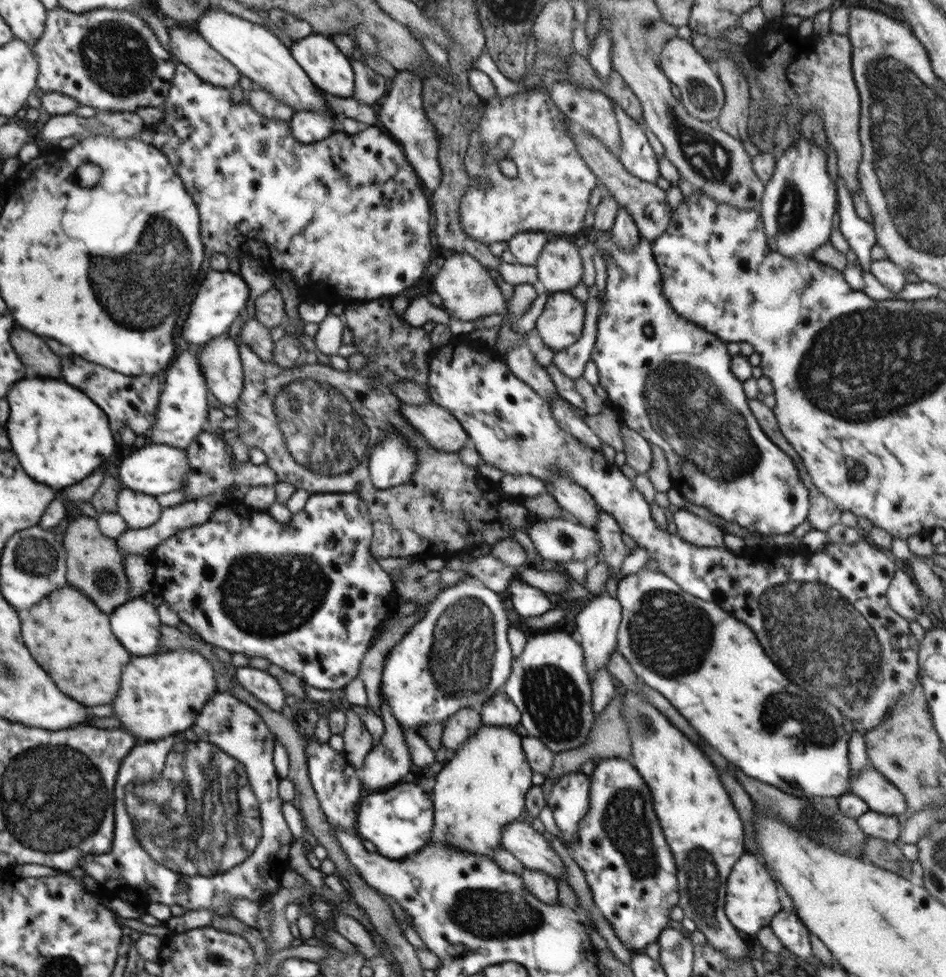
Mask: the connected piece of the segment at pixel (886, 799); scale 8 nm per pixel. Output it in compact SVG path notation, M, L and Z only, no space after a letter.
M870 763L857 776L850 776L850 788L866 801L870 811L890 817L909 812L904 795Z

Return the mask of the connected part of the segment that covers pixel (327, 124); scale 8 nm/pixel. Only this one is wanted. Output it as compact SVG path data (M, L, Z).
M315 110L295 112L288 123L294 139L304 145L320 142L336 132L333 130L335 120Z

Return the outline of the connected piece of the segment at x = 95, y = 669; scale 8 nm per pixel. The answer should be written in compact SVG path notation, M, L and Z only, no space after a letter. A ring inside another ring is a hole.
M68 582L22 614L22 636L28 650L64 694L86 706L114 702L122 668L131 660L112 634L109 616Z

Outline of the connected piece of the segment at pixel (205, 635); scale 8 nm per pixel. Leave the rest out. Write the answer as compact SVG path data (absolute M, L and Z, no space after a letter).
M350 492L315 493L309 496L305 507L293 514L287 523L279 523L270 513L250 512L246 526L246 510L232 516L232 508L221 507L213 510L209 519L199 525L177 530L169 539L163 540L150 555L154 569L154 585L156 593L163 597L163 602L172 611L176 611L181 622L186 623L196 634L207 643L223 648L230 653L242 652L248 657L265 658L271 664L278 665L289 673L301 678L308 686L318 690L338 690L357 677L359 668L369 649L378 636L384 622L397 612L400 603L399 595L393 580L385 570L380 568L376 557L371 553L373 539L373 523L370 520L367 502Z

